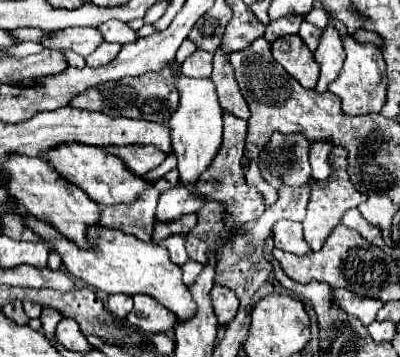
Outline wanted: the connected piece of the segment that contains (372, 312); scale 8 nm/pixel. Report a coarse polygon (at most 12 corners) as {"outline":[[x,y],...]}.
{"outline":[[333,290],[331,302],[365,326],[375,322],[381,300]]}

